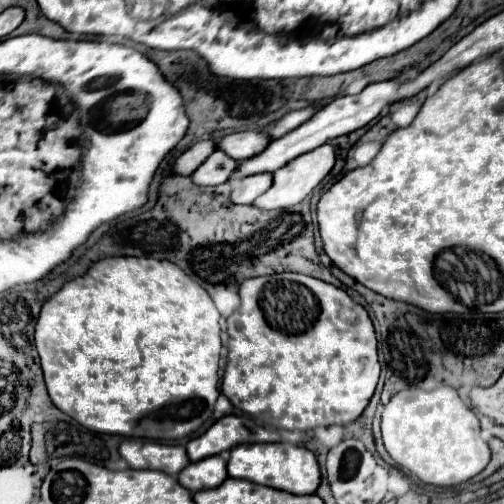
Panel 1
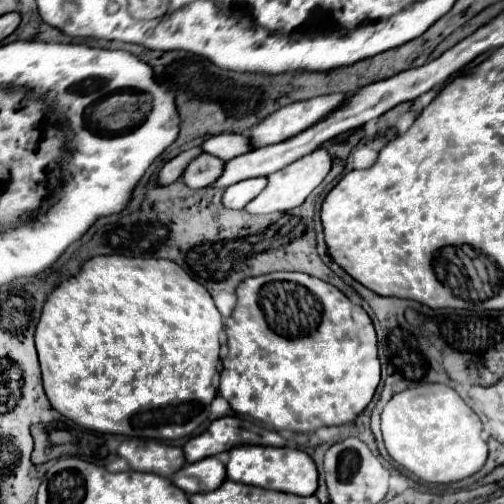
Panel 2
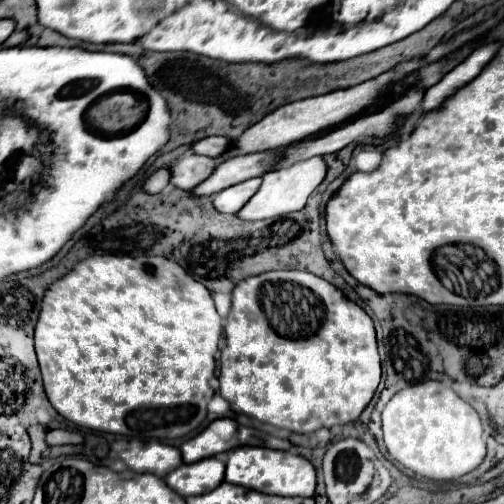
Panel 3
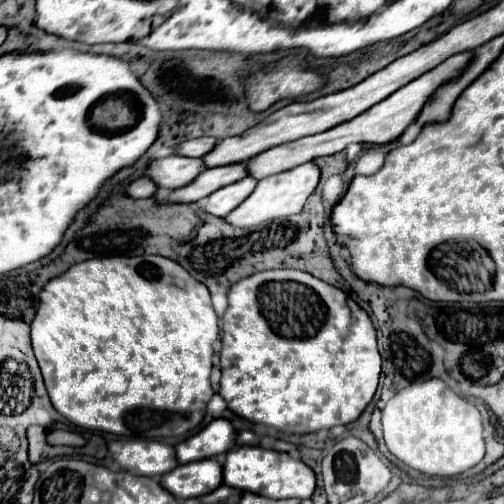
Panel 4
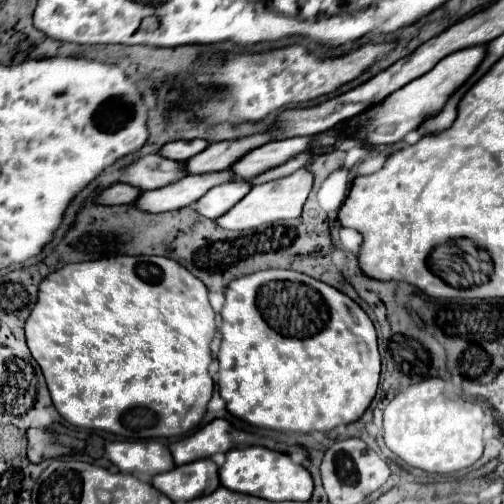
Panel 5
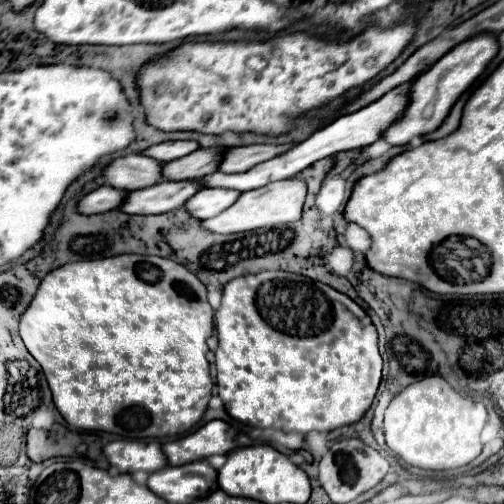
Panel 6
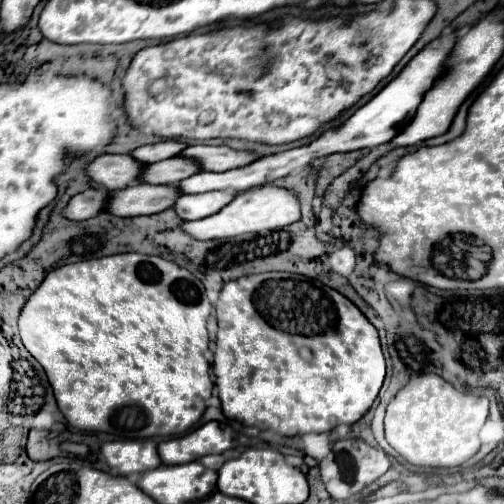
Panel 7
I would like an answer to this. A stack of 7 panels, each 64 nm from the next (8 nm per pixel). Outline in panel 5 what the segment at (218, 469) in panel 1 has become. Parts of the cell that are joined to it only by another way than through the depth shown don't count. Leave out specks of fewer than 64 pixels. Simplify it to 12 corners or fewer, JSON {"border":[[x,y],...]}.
{"border":[[196,460],[156,474],[152,484],[174,502],[212,494],[216,462]]}

